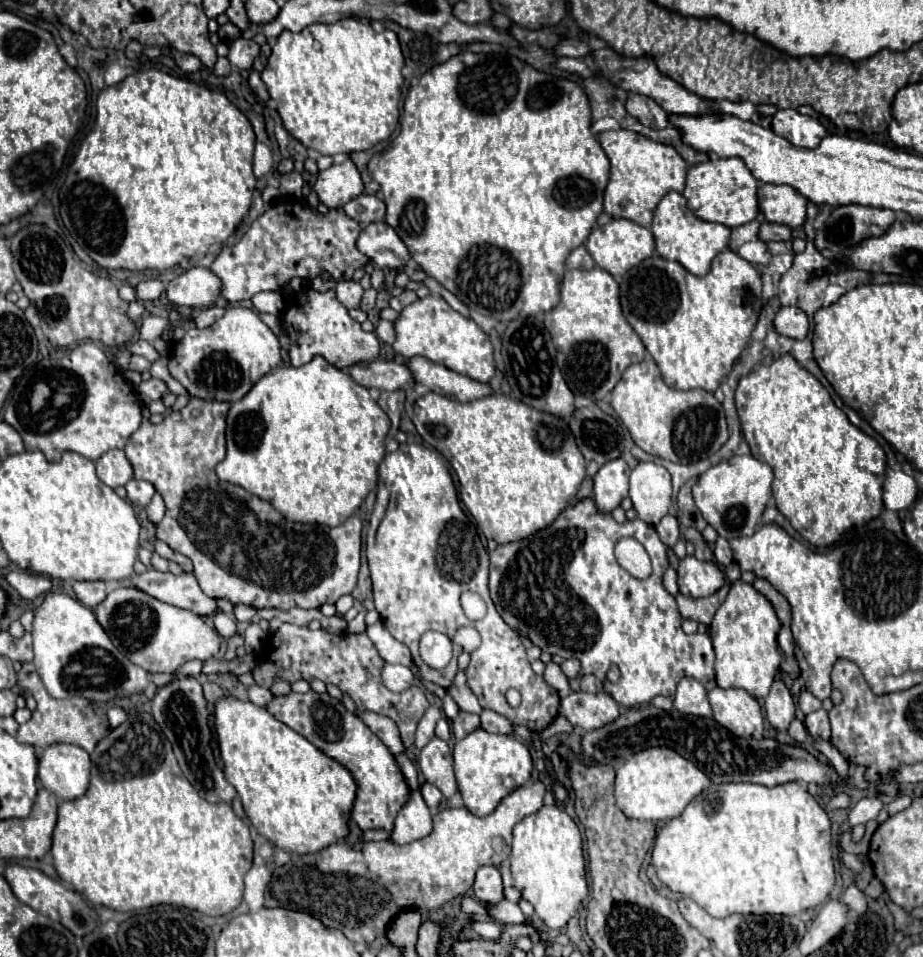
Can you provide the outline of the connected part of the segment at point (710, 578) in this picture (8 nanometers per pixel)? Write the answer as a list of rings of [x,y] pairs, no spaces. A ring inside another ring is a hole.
[[[687,556],[677,568],[679,592],[689,598],[703,598],[715,594],[723,584],[723,572],[715,562],[699,562],[695,556]]]

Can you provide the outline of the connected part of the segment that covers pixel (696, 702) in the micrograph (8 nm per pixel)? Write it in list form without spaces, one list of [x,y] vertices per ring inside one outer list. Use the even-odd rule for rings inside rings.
[[[683,678],[677,684],[677,694],[673,698],[673,706],[683,714],[695,716],[711,716],[711,706],[707,700],[707,690],[693,678]]]

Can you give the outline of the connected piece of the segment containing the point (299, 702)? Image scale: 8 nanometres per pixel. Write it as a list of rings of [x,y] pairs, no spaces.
[[[291,692],[289,696],[275,696],[269,704],[267,710],[305,736],[311,744],[315,744],[323,754],[329,758],[337,760],[343,764],[355,778],[357,782],[357,798],[351,810],[351,820],[361,828],[383,828],[391,830],[393,820],[401,806],[409,798],[409,788],[405,784],[405,778],[401,770],[395,766],[393,754],[387,750],[387,746],[363,724],[363,720],[351,712],[345,710],[345,706],[331,698],[329,694],[317,694],[317,692],[307,692],[307,694],[297,694]]]

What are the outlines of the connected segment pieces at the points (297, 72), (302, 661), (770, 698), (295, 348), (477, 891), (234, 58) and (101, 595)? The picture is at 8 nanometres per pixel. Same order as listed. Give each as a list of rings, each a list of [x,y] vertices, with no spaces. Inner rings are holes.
[[[341,18],[335,24],[311,24],[301,32],[283,30],[271,48],[269,62],[261,72],[269,96],[277,102],[277,112],[285,130],[303,146],[315,148],[319,154],[361,152],[387,140],[399,122],[399,96],[403,84],[403,53],[397,34],[383,30],[377,34],[367,18]]]
[[[283,624],[277,632],[273,632],[263,646],[259,654],[259,664],[253,668],[255,684],[263,688],[271,688],[275,680],[283,682],[297,682],[301,678],[313,680],[319,678],[325,684],[335,684],[341,688],[343,694],[351,696],[357,704],[359,712],[377,712],[387,718],[391,718],[401,734],[403,746],[413,746],[415,730],[419,720],[429,708],[429,702],[419,686],[411,686],[399,694],[389,692],[383,682],[379,670],[383,668],[383,658],[377,654],[373,642],[367,638],[367,634],[329,634],[327,630],[309,630],[305,626],[295,624]]]
[[[775,680],[771,686],[771,692],[765,698],[765,714],[773,728],[787,730],[791,720],[795,718],[795,702],[791,692],[781,680]]]
[[[315,288],[303,290],[285,310],[281,324],[291,340],[289,360],[293,366],[303,366],[313,356],[319,354],[335,368],[345,370],[359,362],[375,362],[379,356],[377,336],[373,332],[365,332],[359,322],[349,318],[347,308],[337,300],[335,290],[327,292],[319,292]]]
[[[481,866],[475,874],[473,882],[473,894],[479,902],[491,904],[491,902],[501,902],[503,900],[503,884],[501,884],[501,874],[495,866]]]
[[[237,38],[231,46],[229,46],[229,54],[227,60],[231,62],[231,66],[239,68],[239,70],[249,70],[253,66],[253,60],[259,54],[259,46],[253,40],[245,40],[245,38]]]
[[[75,582],[73,590],[75,590],[77,598],[89,608],[99,606],[107,596],[105,582]]]

